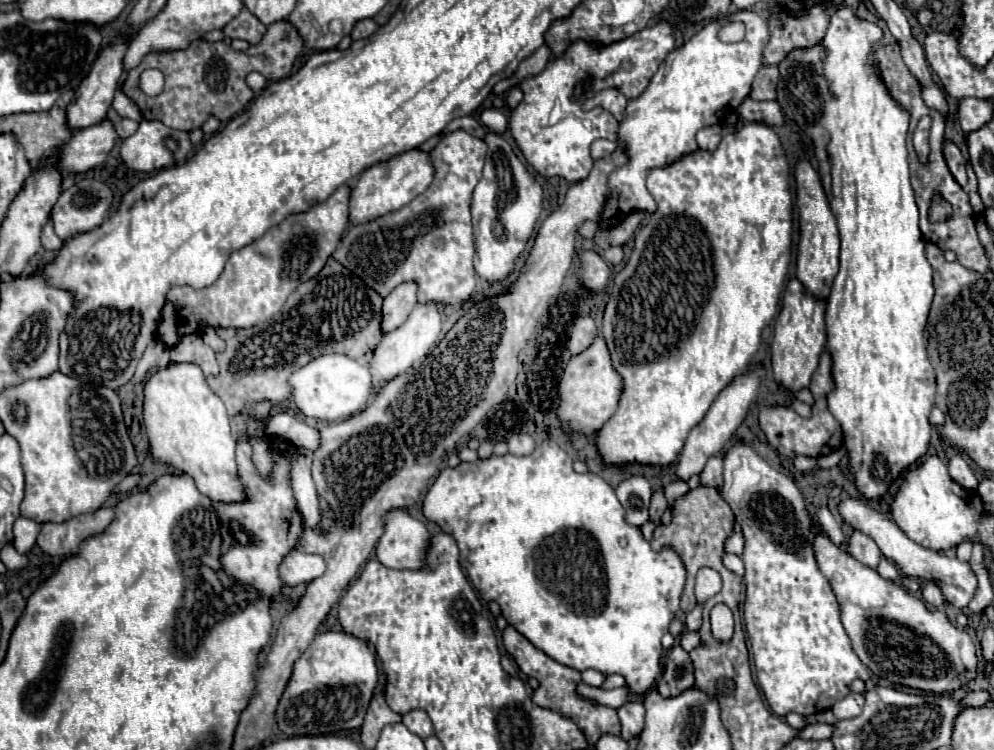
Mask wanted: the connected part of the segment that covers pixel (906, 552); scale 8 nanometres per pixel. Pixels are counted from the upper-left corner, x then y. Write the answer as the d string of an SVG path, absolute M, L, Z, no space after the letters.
M863 496L841 500L837 504L837 510L839 510L839 514L841 514L845 524L849 524L857 532L863 532L865 536L871 536L875 540L875 544L879 546L879 550L883 552L883 556L887 560L893 560L899 566L899 570L903 572L903 576L907 576L907 578L921 578L925 582L927 580L935 580L941 586L947 602L953 604L955 608L965 608L969 604L969 600L973 598L975 588L977 588L977 578L975 578L975 572L971 570L971 566L967 562L959 562L955 556L947 556L943 552L933 552L933 550L921 548L919 544L909 540L899 530L899 526L893 520L889 520L885 514L881 514Z

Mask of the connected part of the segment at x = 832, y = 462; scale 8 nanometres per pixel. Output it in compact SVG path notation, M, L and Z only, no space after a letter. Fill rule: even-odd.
M845 450L831 452L829 456L819 456L819 458L817 458L817 466L819 466L819 468L825 468L825 470L829 470L829 468L835 468L843 456L845 456Z

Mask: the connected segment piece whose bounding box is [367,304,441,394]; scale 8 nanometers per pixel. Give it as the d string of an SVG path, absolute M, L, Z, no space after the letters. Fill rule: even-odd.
M417 304L415 310L411 312L411 316L407 318L407 322L403 326L399 326L397 330L385 334L383 340L373 350L373 356L371 356L369 364L367 364L369 372L371 372L371 378L373 378L373 394L381 392L383 382L389 382L389 380L397 378L399 374L413 368L415 362L425 360L427 354L431 352L433 344L437 342L439 332L441 332L439 306L437 304Z

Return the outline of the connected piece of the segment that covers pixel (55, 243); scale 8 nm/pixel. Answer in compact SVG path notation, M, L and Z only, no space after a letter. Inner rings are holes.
M47 222L43 226L43 234L41 234L41 242L43 242L43 248L47 252L57 252L61 248L61 238L53 232L53 224Z

